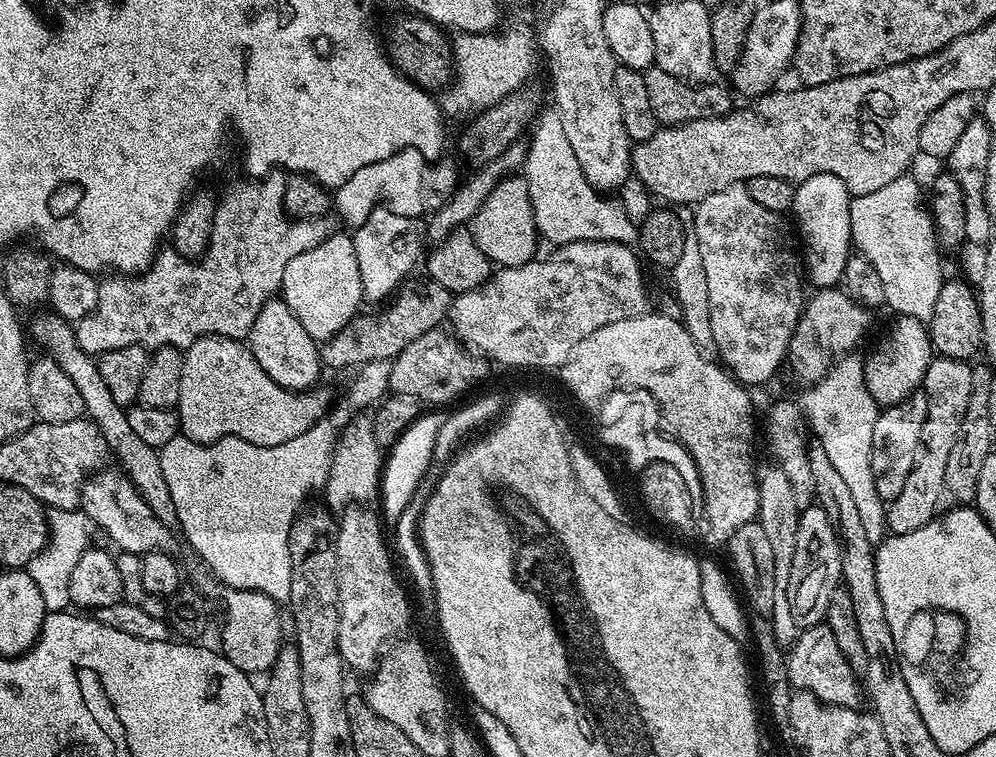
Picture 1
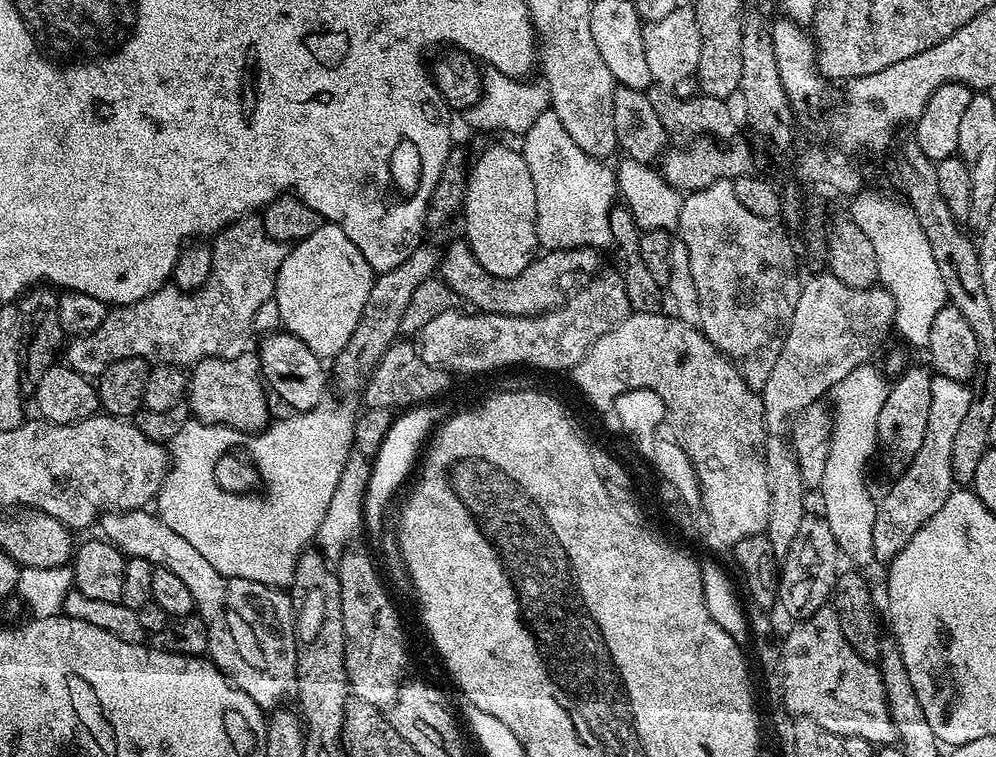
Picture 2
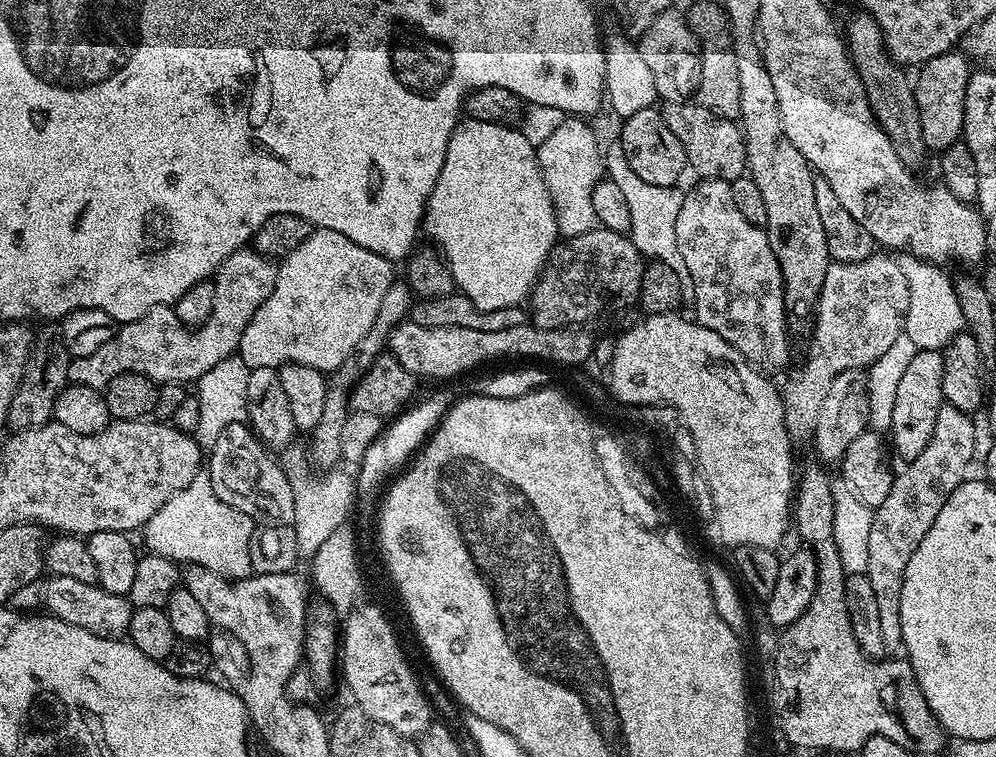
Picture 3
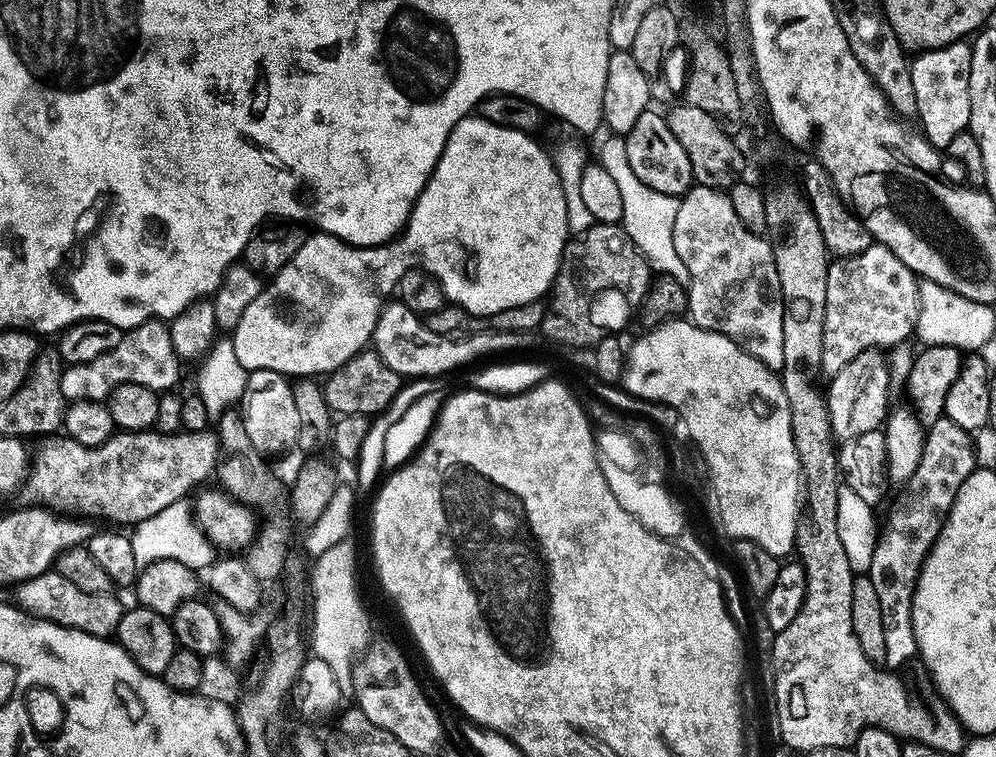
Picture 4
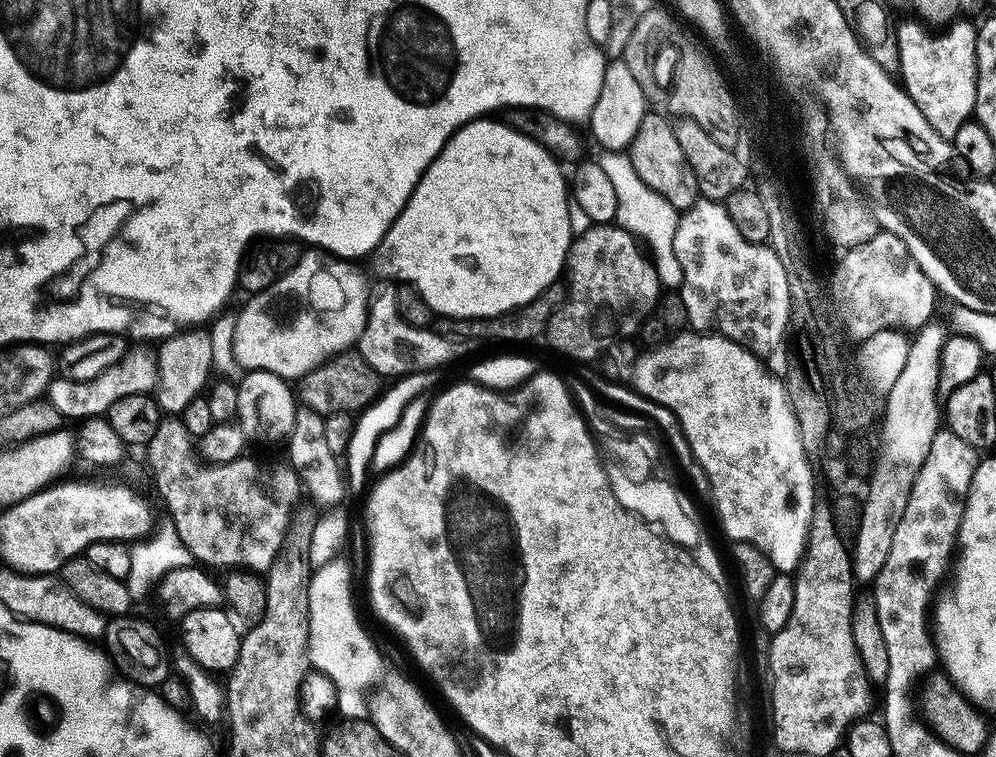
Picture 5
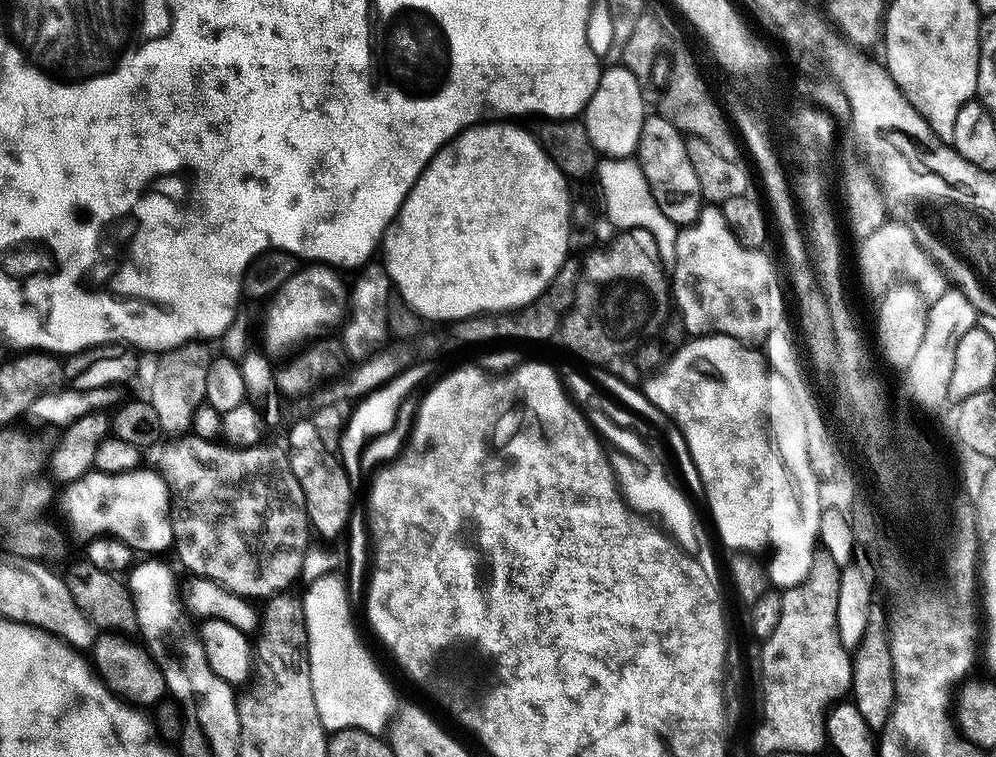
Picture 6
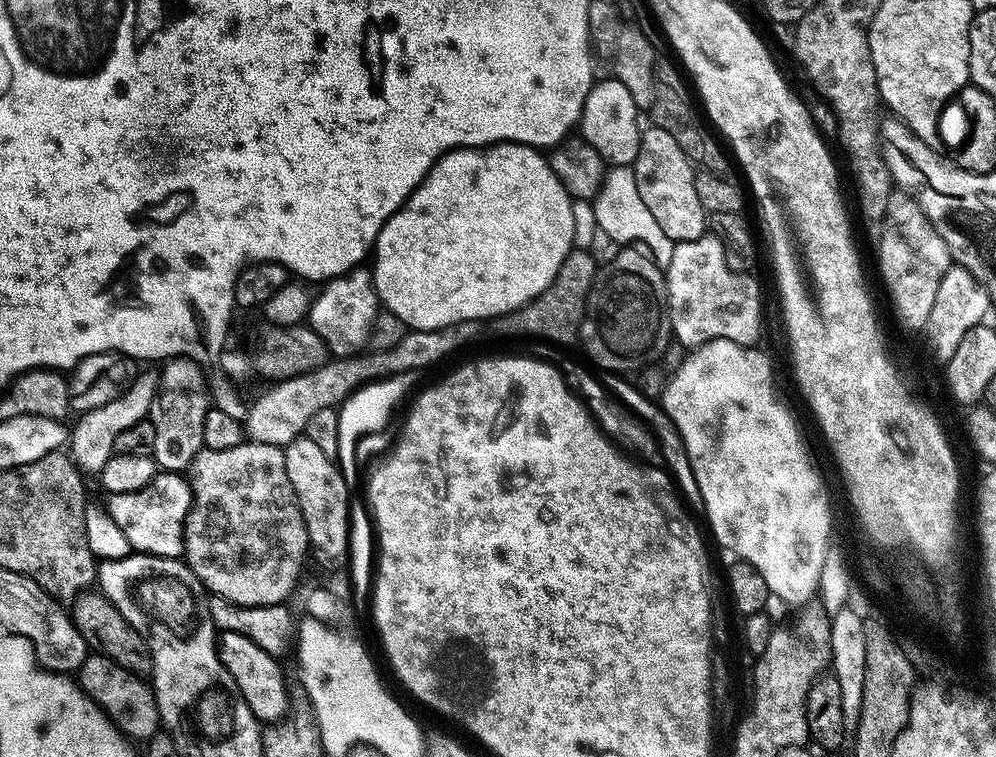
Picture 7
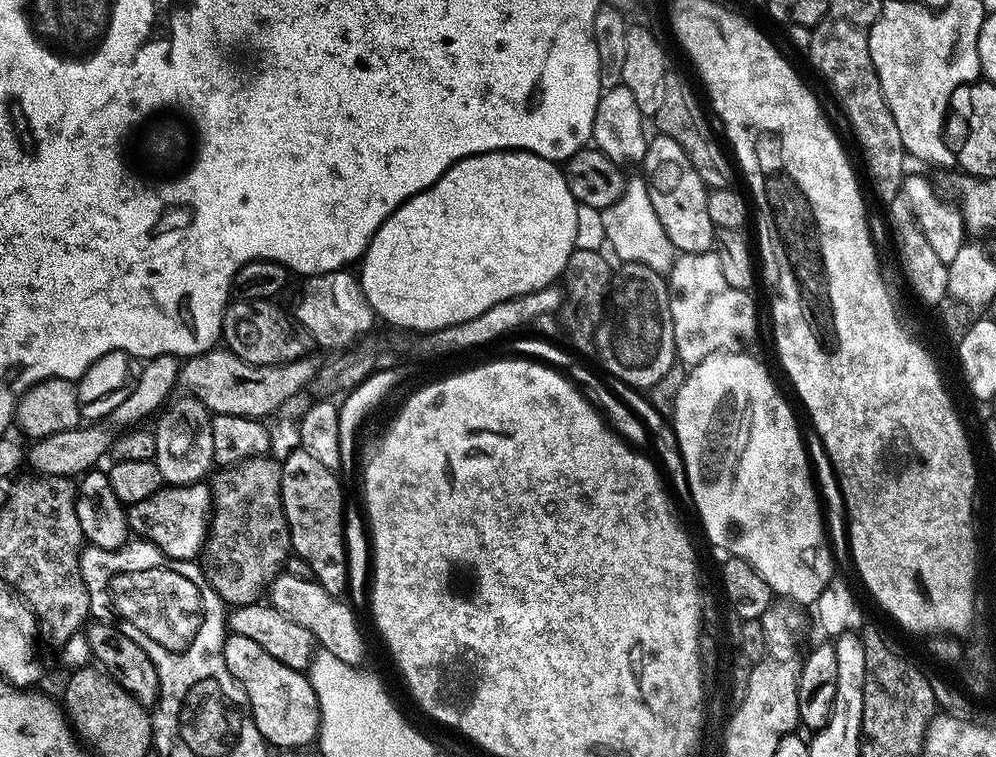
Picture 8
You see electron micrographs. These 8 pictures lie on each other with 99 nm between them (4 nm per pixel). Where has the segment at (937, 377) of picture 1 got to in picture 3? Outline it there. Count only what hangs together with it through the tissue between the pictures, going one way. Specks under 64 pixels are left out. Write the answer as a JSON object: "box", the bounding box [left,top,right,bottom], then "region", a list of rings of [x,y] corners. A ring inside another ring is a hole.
{"box":[864,403,976,649],"region":[[[944,403],[938,410],[938,419],[934,422],[934,434],[930,434],[930,442],[926,442],[926,450],[922,450],[918,458],[907,461],[905,468],[908,469],[905,472],[895,473],[895,480],[890,486],[890,494],[872,513],[869,558],[864,575],[870,578],[870,586],[874,586],[874,594],[878,597],[879,618],[885,649],[899,649],[902,644],[900,599],[902,598],[902,578],[906,578],[906,566],[910,566],[910,557],[914,555],[914,550],[918,550],[918,542],[926,538],[930,526],[934,526],[942,506],[946,506],[946,498],[950,498],[950,494],[954,494],[954,490],[958,490],[958,486],[969,475],[968,467],[971,466],[972,455],[976,452],[976,428],[972,425],[972,420],[973,417],[969,413]]]}

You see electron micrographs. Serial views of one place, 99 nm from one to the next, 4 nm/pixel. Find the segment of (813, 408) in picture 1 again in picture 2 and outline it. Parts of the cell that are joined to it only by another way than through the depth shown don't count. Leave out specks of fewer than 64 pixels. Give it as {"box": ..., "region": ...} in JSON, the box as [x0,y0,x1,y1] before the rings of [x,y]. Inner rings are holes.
{"box":[818,363,888,568],"region":[[[871,363],[863,364],[862,367],[856,368],[835,385],[830,393],[830,401],[834,406],[832,409],[832,432],[830,440],[830,453],[827,454],[825,473],[822,476],[818,494],[822,496],[822,514],[834,533],[836,544],[839,546],[841,553],[848,557],[856,564],[857,567],[867,568],[876,560],[873,550],[873,526],[876,522],[877,503],[872,500],[866,486],[866,466],[878,450],[877,445],[877,428],[878,417],[881,414],[882,402],[887,396],[888,384],[884,382],[881,374],[873,367]]]}

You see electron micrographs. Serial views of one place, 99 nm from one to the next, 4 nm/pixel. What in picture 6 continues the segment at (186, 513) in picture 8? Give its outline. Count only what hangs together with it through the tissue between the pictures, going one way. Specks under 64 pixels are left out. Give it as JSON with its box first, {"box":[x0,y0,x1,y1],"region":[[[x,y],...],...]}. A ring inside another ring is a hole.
{"box":[67,470,174,554],"region":[[[93,470],[67,485],[72,499],[72,516],[80,520],[80,530],[86,538],[100,538],[107,534],[117,540],[125,540],[140,554],[164,554],[173,547],[172,516],[174,496],[170,485],[155,470],[137,470],[110,474]]]}

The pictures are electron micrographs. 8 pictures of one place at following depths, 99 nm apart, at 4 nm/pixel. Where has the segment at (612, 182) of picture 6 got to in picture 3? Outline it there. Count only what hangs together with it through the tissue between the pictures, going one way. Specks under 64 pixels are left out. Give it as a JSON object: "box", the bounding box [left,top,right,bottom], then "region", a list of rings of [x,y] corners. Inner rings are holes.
{"box":[602,142,690,286],"region":[[[612,142],[608,149],[603,149],[602,164],[608,167],[607,179],[617,183],[623,197],[626,198],[626,203],[630,208],[628,232],[640,255],[648,260],[657,260],[670,266],[670,270],[674,270],[674,275],[678,277],[678,286],[688,284],[690,270],[684,272],[686,262],[682,258],[682,253],[676,252],[678,238],[674,234],[674,226],[678,222],[678,210],[682,210],[685,193],[679,192],[681,189],[676,186],[667,188],[666,186],[650,186],[650,182],[642,182],[642,178],[638,178],[638,174],[630,170],[630,162],[626,162],[626,154],[619,142]]]}

